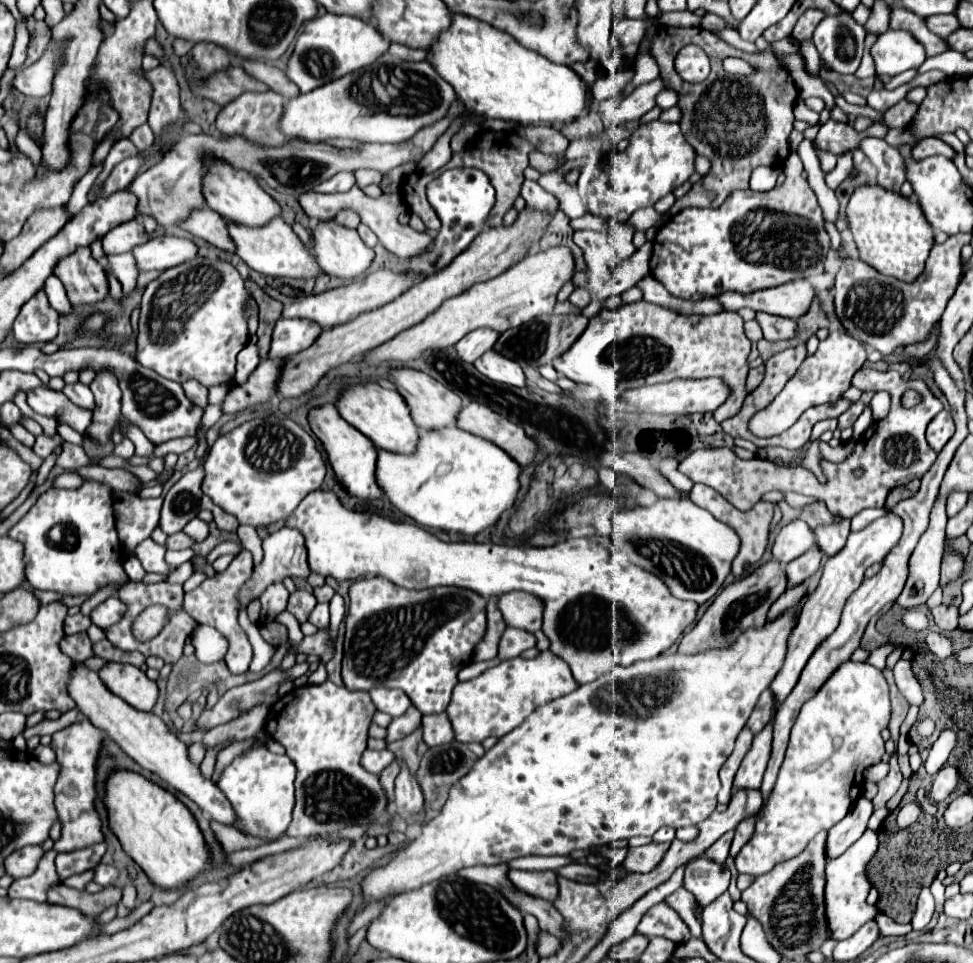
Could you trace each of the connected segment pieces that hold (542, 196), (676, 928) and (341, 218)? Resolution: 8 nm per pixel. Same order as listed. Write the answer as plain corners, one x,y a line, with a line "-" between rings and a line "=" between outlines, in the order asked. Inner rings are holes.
526,179
526,181
522,183
522,193
520,193
520,195
526,199
526,205
528,205
528,209
532,209
532,211
556,215
556,211
560,209
558,199
556,199
552,193
548,193
544,187
540,187
538,181
=
666,901
650,907
644,913
638,931
646,937
670,937
670,941
676,943
686,943
690,939
688,927
684,921
680,921
678,913
666,905
=
340,211
336,217
334,217
334,221
338,223
338,225
344,225
344,227
350,227
350,229
356,229
358,227
358,223
360,223
360,217
356,217
356,213
352,213
352,211

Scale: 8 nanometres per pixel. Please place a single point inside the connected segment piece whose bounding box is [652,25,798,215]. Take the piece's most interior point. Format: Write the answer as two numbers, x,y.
738,124

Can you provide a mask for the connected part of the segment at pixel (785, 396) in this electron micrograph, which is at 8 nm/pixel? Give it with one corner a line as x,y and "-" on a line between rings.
832,329
830,335
824,341
820,341
816,353
808,355
802,361
794,377
790,377
790,381
776,395
776,399
768,407
760,409
750,417
748,429
756,437
774,437
786,431
790,425
794,425
800,413
804,413
804,409
838,401
852,387
852,377
864,365
864,361
866,361
866,347
860,345
860,341
856,341
854,337
840,333
838,329

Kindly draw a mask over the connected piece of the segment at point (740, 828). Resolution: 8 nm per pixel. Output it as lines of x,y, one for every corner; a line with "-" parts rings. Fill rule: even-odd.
746,817
744,821
740,821
740,825
736,825
734,829
734,839
732,839
732,847
730,847
730,855
736,857
736,853
740,851
740,847
748,841
748,837
752,835
752,829
754,829
754,817

